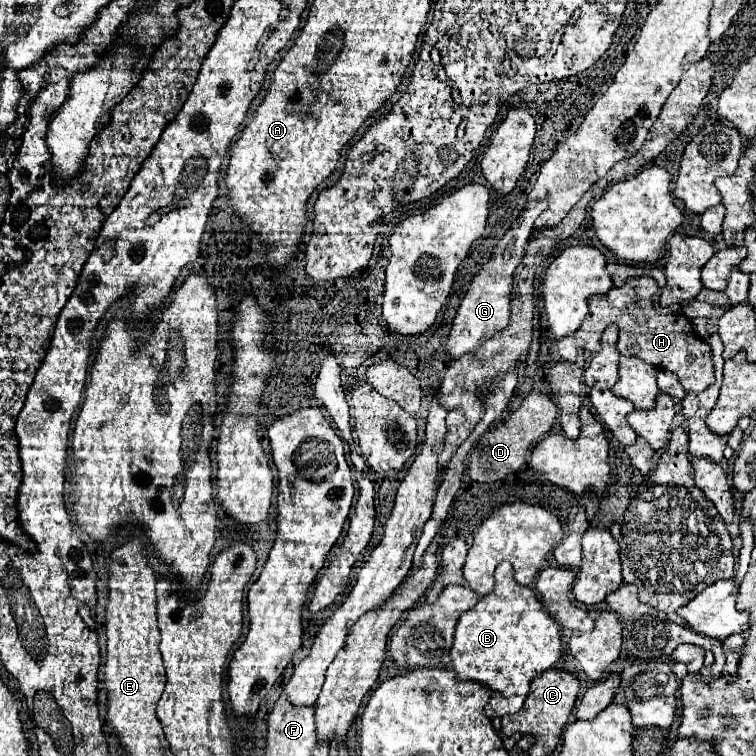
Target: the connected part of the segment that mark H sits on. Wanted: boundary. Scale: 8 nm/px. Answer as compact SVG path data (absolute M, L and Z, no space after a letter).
M651 276L629 278L623 286L611 288L607 294L593 294L589 298L589 312L581 324L581 328L571 336L558 341L558 351L563 360L574 362L578 351L601 350L601 336L609 324L619 326L619 354L641 358L659 370L669 370L679 376L679 382L687 392L703 392L709 384L713 384L713 360L711 350L705 342L699 340L691 320L683 314L659 314L653 304L651 296L659 290Z

